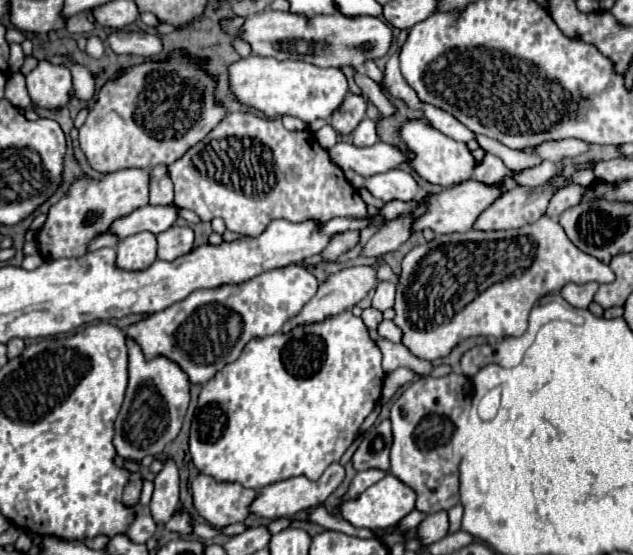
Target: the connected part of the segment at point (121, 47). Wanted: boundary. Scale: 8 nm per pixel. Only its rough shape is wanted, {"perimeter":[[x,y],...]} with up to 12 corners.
{"perimeter":[[114,30],[106,42],[116,54],[152,58],[160,38],[144,32]]}

